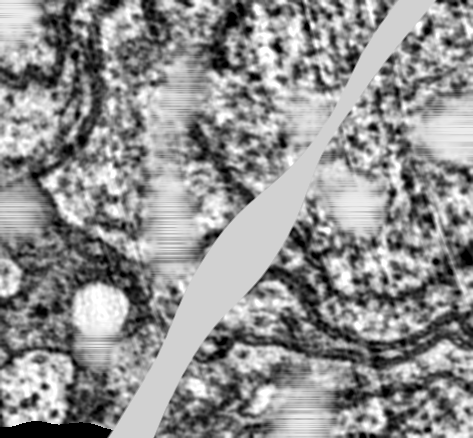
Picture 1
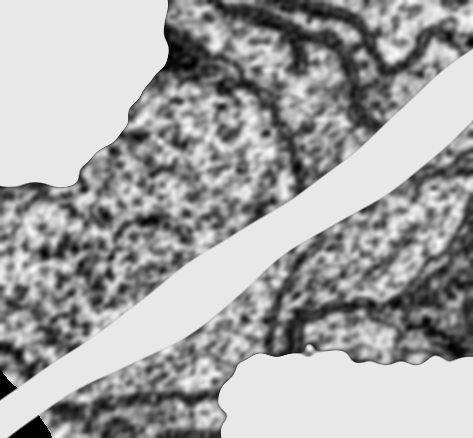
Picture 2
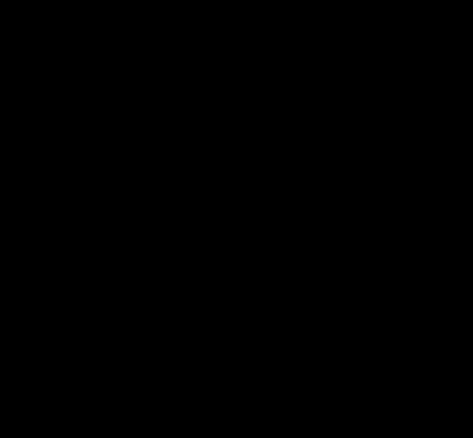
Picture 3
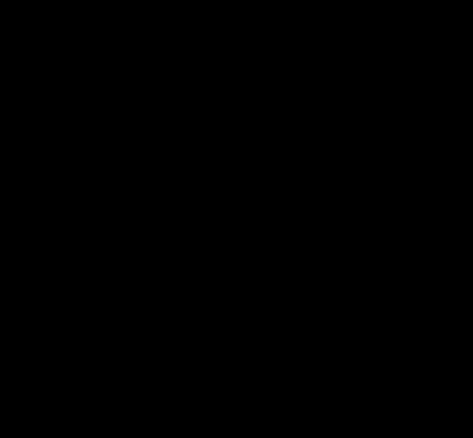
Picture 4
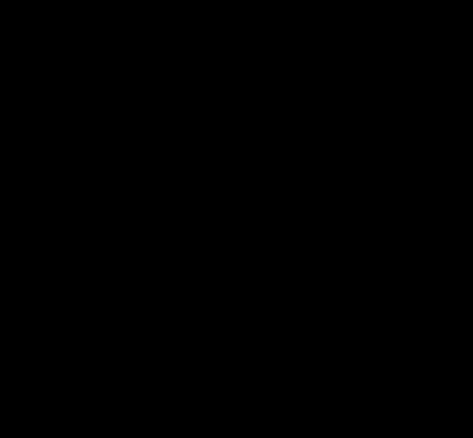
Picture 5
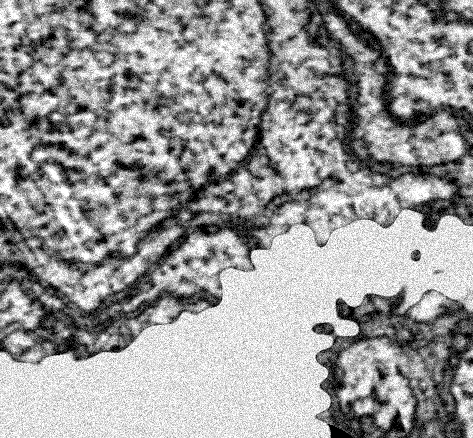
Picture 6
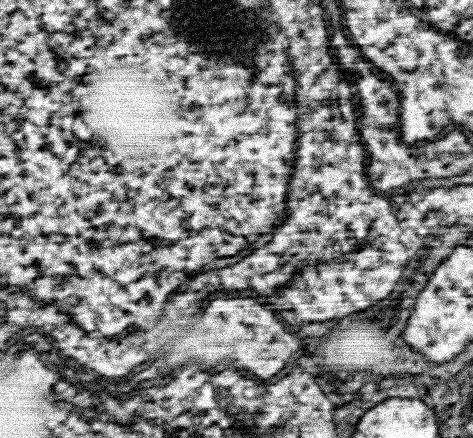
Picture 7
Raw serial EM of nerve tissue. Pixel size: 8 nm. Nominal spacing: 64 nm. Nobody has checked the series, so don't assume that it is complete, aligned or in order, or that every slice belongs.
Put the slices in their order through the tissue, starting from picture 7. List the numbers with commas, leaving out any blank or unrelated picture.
7, 6, 2, 1

